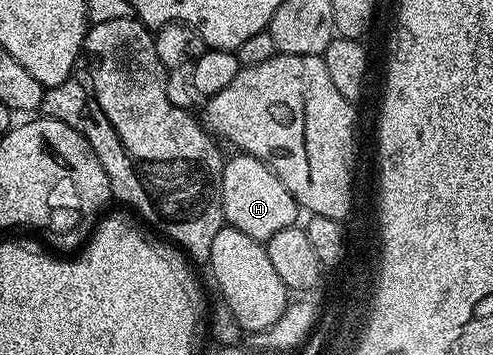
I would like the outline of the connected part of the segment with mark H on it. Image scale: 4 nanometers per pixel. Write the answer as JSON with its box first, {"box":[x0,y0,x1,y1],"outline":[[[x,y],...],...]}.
{"box":[221,153,299,241],"outline":[[[233,153],[230,159],[228,156],[224,160],[221,168],[221,214],[228,226],[239,229],[241,233],[247,233],[247,237],[252,239],[267,241],[271,237],[275,237],[275,233],[279,233],[279,229],[287,229],[298,222],[299,208],[295,197],[291,197],[287,185],[283,185],[283,181],[279,181],[279,177],[267,163],[253,155]]]}

